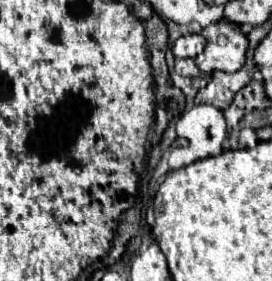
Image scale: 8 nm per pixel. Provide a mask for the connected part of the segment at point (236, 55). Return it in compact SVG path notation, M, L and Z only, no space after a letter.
M219 19L205 27L201 35L207 39L203 51L203 71L225 71L235 73L245 65L247 55L247 35L231 21Z

